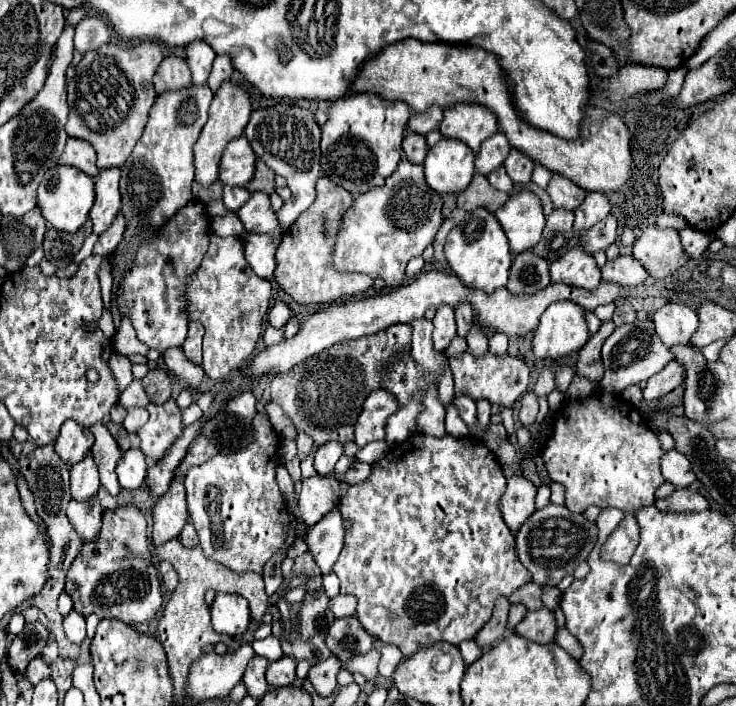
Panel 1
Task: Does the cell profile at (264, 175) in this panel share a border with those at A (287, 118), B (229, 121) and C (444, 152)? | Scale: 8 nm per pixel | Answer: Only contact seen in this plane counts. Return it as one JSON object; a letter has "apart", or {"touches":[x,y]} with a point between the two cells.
{"A":{"touches":[266,165]},"B":"apart","C":"apart"}

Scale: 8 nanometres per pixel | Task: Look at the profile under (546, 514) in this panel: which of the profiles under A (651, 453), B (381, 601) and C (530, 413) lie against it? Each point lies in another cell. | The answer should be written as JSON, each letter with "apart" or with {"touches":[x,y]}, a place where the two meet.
{"A":{"touches":[570,509]},"B":{"touches":[520,559]},"C":"apart"}

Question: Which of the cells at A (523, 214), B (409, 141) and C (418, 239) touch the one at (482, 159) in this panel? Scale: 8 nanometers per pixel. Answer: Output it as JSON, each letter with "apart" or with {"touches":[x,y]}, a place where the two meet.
{"A":"apart","B":"apart","C":"apart"}

